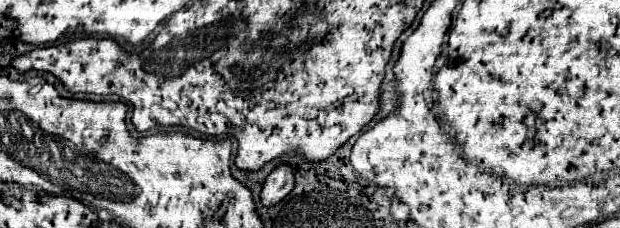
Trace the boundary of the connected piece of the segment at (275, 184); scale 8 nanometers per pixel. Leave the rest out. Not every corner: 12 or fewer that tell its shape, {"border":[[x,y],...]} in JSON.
{"border":[[276,166],[264,180],[260,200],[278,204],[294,186],[290,166]]}

